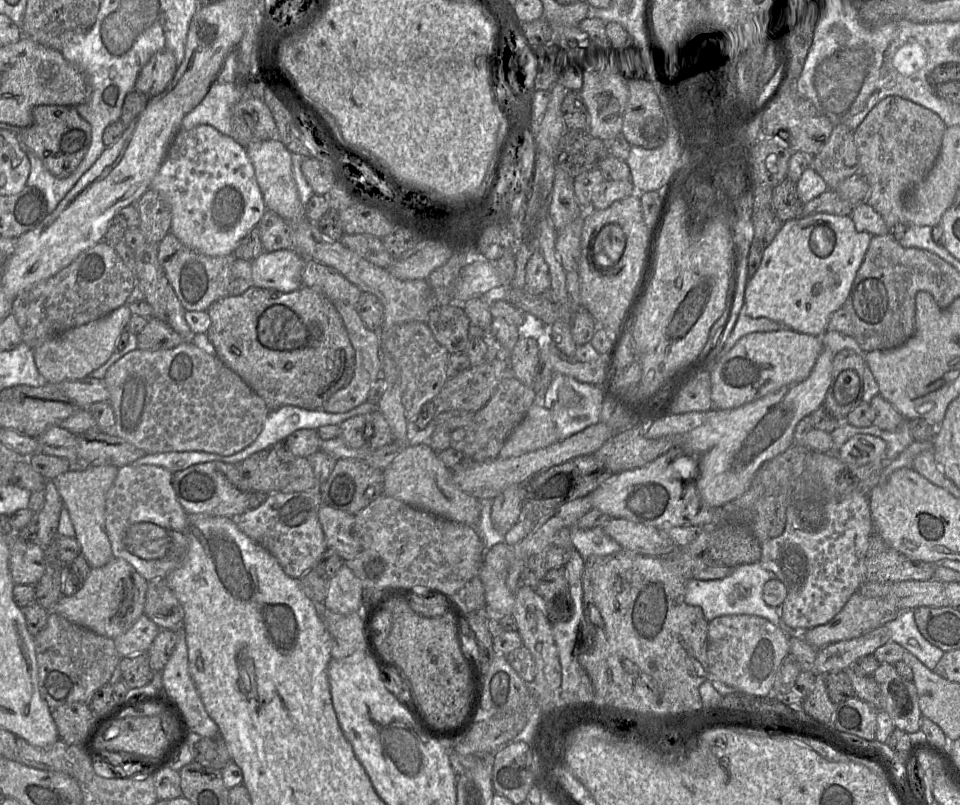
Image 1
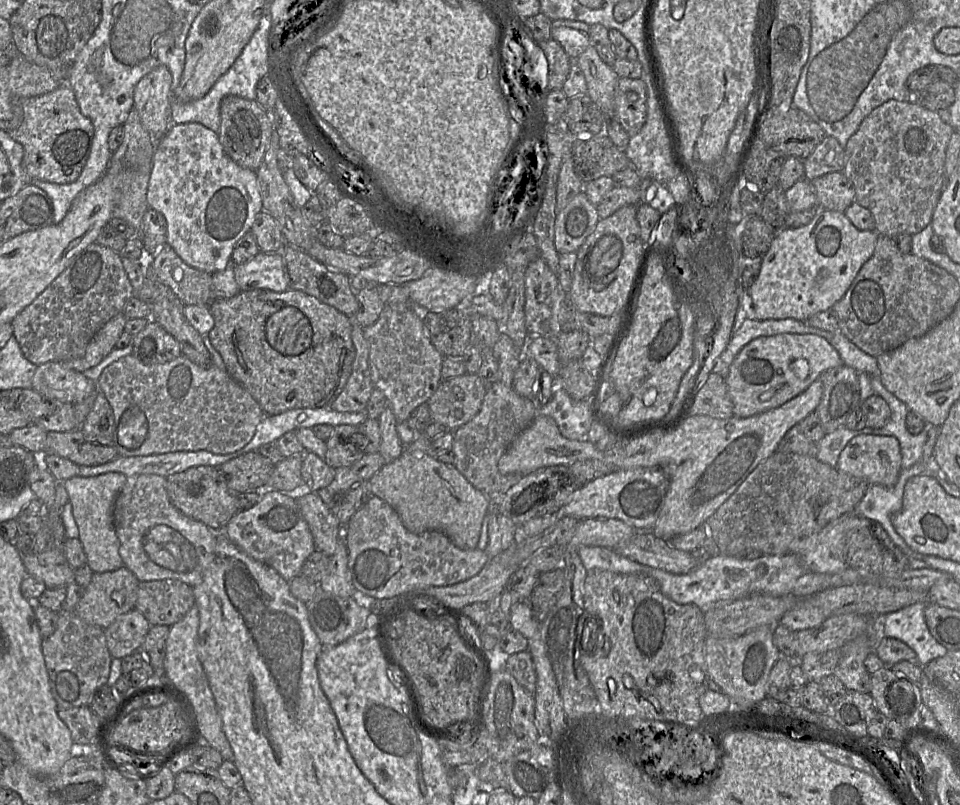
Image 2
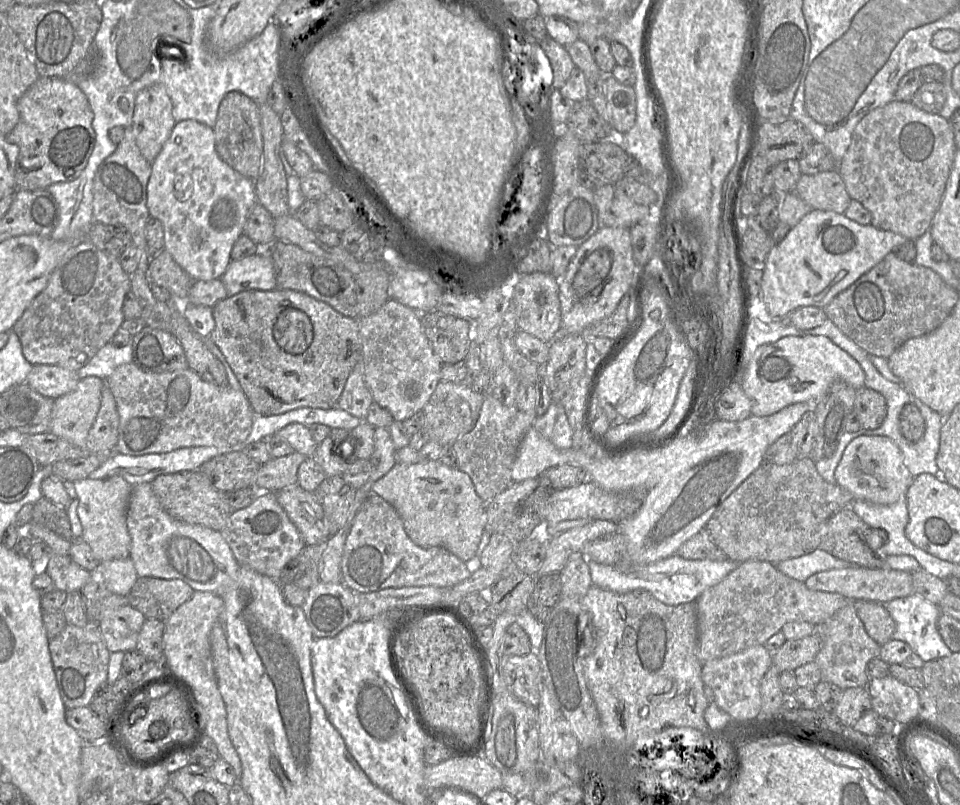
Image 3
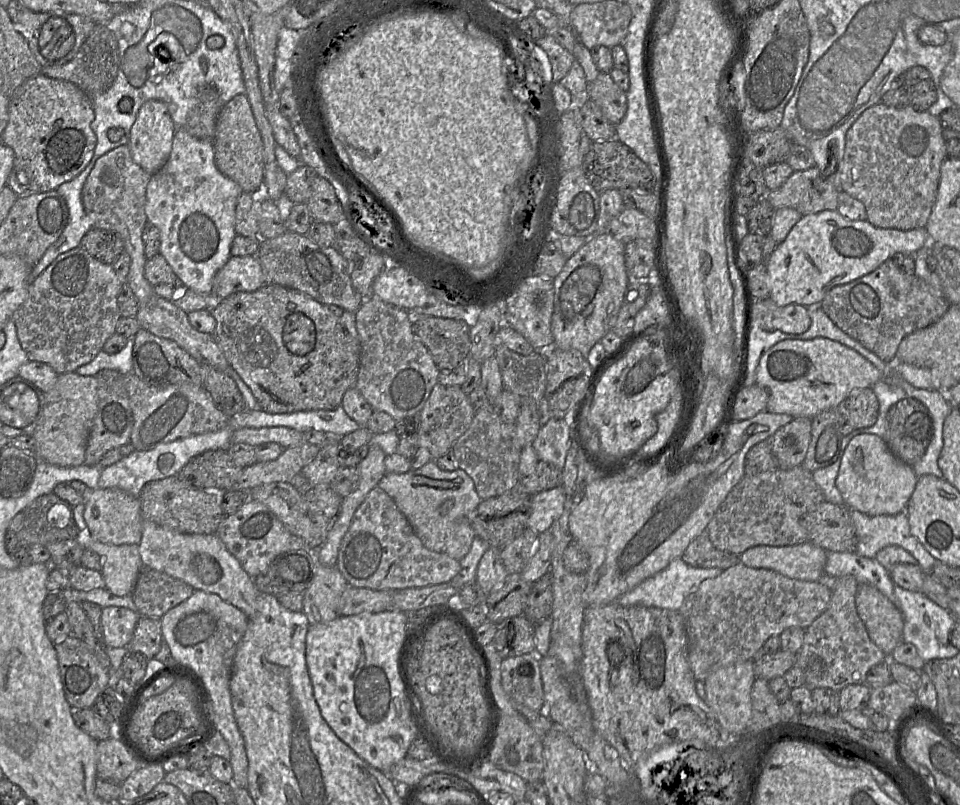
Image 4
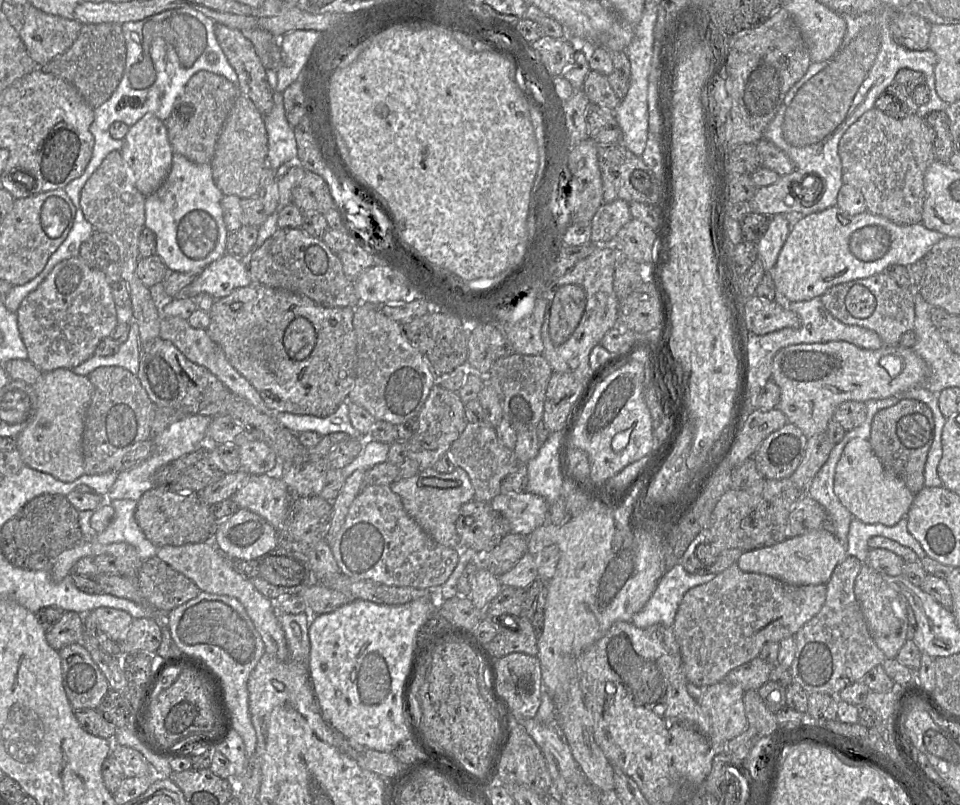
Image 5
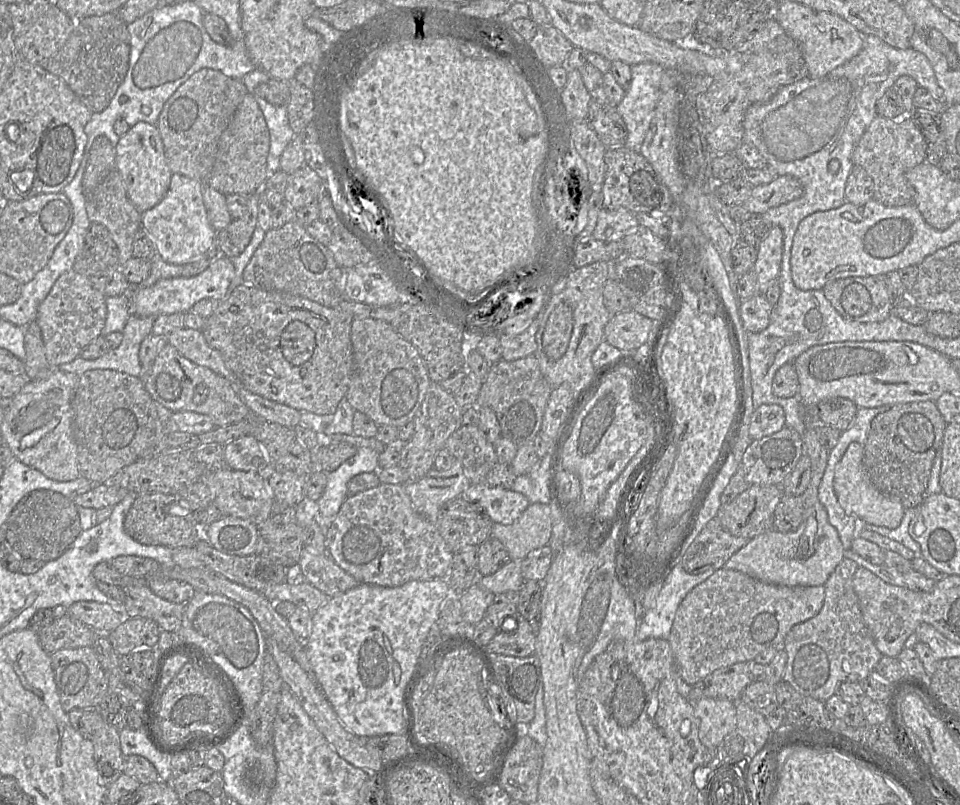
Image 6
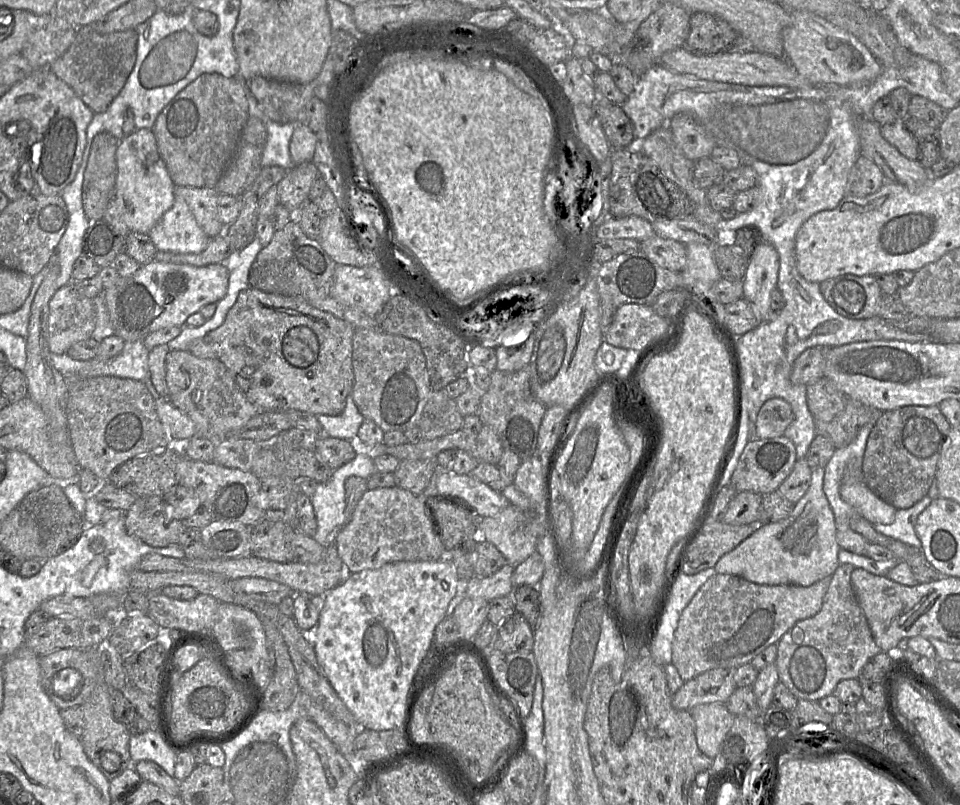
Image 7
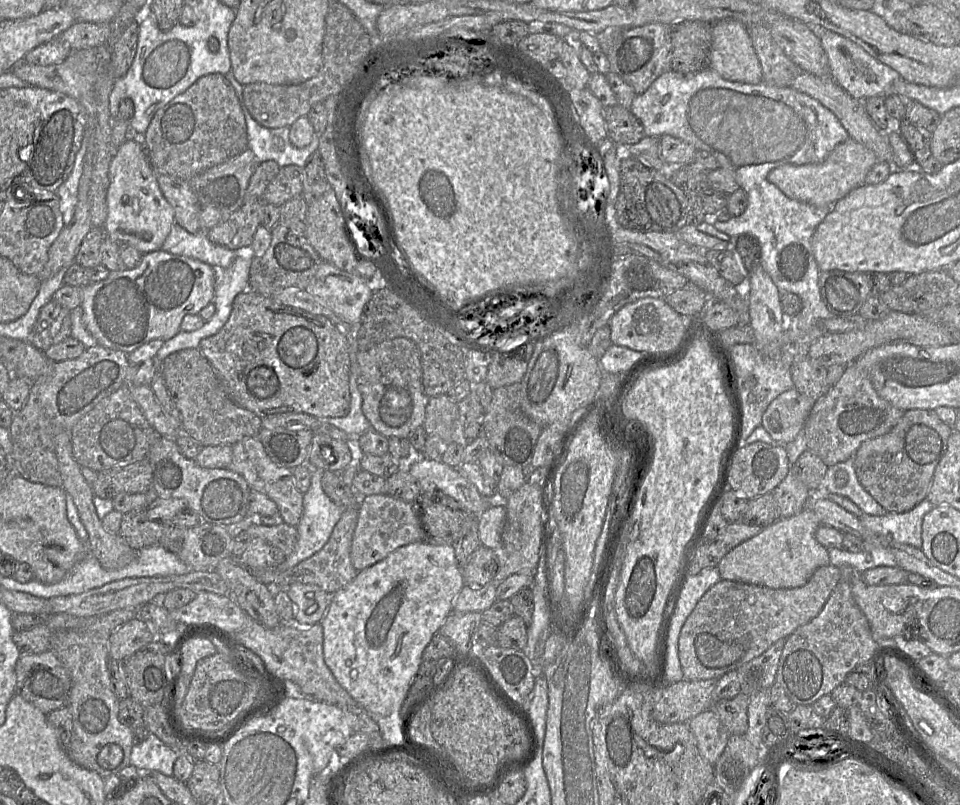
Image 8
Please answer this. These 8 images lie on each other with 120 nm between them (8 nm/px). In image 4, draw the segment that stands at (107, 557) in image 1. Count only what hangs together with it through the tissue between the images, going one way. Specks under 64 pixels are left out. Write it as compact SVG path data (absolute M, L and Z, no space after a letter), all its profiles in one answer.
M87 488L83 493L83 503L87 532L93 539L112 545L139 545L142 537L142 516L138 496L117 488Z

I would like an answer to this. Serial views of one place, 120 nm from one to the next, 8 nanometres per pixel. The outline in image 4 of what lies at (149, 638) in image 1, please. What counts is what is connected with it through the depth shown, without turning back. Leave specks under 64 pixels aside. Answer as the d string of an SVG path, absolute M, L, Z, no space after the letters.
M107 606L101 611L102 644L106 648L126 647L140 618L137 611Z

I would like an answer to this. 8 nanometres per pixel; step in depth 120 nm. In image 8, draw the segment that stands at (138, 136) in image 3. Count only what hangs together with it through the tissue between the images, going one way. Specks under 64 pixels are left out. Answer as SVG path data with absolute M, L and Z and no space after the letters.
M129 138L117 150L109 170L108 215L104 224L108 237L120 245L130 245L147 254L161 250L176 223L173 207L164 197L142 140Z

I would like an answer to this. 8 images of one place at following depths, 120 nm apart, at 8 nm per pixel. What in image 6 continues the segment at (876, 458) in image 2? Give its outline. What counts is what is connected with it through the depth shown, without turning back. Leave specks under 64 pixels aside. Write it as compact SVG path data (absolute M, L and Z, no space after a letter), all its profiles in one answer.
M851 442L848 445L835 467L835 495L840 505L854 515L859 522L895 529L900 525L906 509L898 500L885 495L871 483L864 470L863 455L863 445L857 442Z

